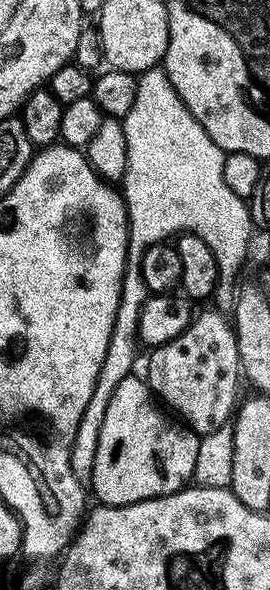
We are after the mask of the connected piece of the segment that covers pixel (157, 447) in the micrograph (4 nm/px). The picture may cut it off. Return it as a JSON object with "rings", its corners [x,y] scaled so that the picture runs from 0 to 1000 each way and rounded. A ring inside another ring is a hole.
{"rings":[[[485,637],[430,651],[430,664],[400,678],[400,698],[385,698],[385,719],[370,719],[356,786],[330,815],[344,842],[352,837],[374,856],[470,858],[689,829],[719,808],[741,742],[715,729],[656,714],[626,715],[611,705],[522,639]]]}

